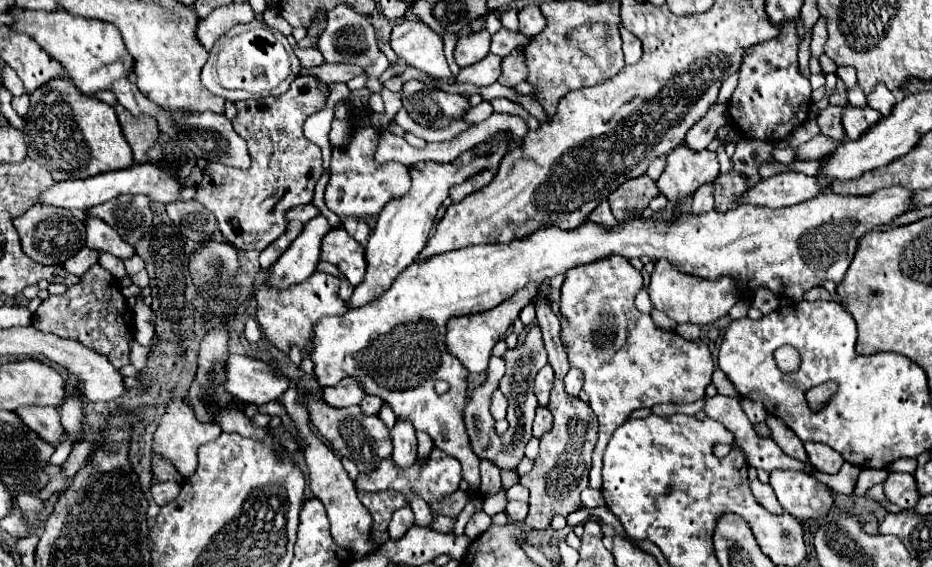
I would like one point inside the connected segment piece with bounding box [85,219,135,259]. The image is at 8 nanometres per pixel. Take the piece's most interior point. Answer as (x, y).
(99, 235)

